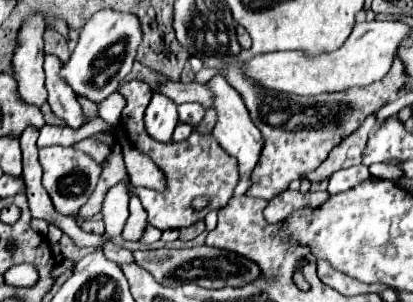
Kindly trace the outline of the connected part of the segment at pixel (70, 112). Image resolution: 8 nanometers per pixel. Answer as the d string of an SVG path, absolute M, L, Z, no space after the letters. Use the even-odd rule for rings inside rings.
M52 53L44 57L44 71L46 71L46 89L48 89L48 103L52 111L66 121L66 125L78 129L84 123L82 107L76 101L74 91L60 79L60 67L64 67L64 61Z

